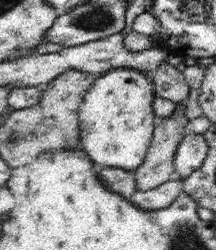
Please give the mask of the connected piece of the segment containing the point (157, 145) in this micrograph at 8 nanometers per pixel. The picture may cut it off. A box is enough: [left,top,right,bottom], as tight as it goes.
[134,105,188,191]

